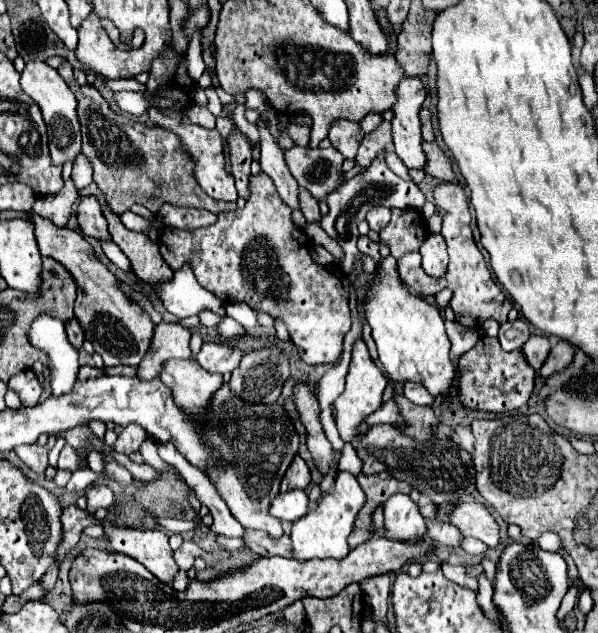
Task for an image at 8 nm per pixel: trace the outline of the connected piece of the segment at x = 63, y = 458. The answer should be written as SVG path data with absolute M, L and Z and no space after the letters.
M65 446L59 454L59 468L77 470L77 452L71 446Z

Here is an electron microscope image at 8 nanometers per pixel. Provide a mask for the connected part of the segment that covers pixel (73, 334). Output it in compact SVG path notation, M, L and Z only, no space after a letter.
M73 318L73 320L67 320L65 328L67 328L69 342L71 342L75 348L81 348L81 346L83 346L83 340L85 340L85 334L83 334L83 328L79 326L77 318Z

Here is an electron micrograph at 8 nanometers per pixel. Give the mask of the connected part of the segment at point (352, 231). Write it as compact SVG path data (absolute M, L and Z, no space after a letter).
M383 148L377 158L371 162L369 168L365 168L363 172L355 174L347 184L343 184L337 192L331 192L325 202L329 204L329 214L323 216L321 220L321 228L333 238L337 240L343 250L345 250L345 260L341 264L341 268L345 270L345 274L351 272L353 262L359 258L359 250L357 250L357 238L359 238L359 230L357 224L361 220L365 220L365 214L377 206L377 202L387 202L387 208L421 208L425 204L425 196L423 192L411 182L411 180L403 180L399 178L385 162L385 154L387 150Z

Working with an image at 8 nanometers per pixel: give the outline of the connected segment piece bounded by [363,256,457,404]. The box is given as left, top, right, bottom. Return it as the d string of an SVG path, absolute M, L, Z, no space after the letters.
M393 256L381 260L377 268L377 278L375 282L371 282L363 308L365 320L371 324L373 340L379 350L379 362L383 364L391 380L391 384L383 393L383 404L393 396L395 384L399 382L419 382L427 388L431 396L443 398L443 402L449 404L451 386L457 378L457 370L449 354L451 344L445 334L443 316L439 308L409 294L401 286L401 278L397 274L397 260Z

